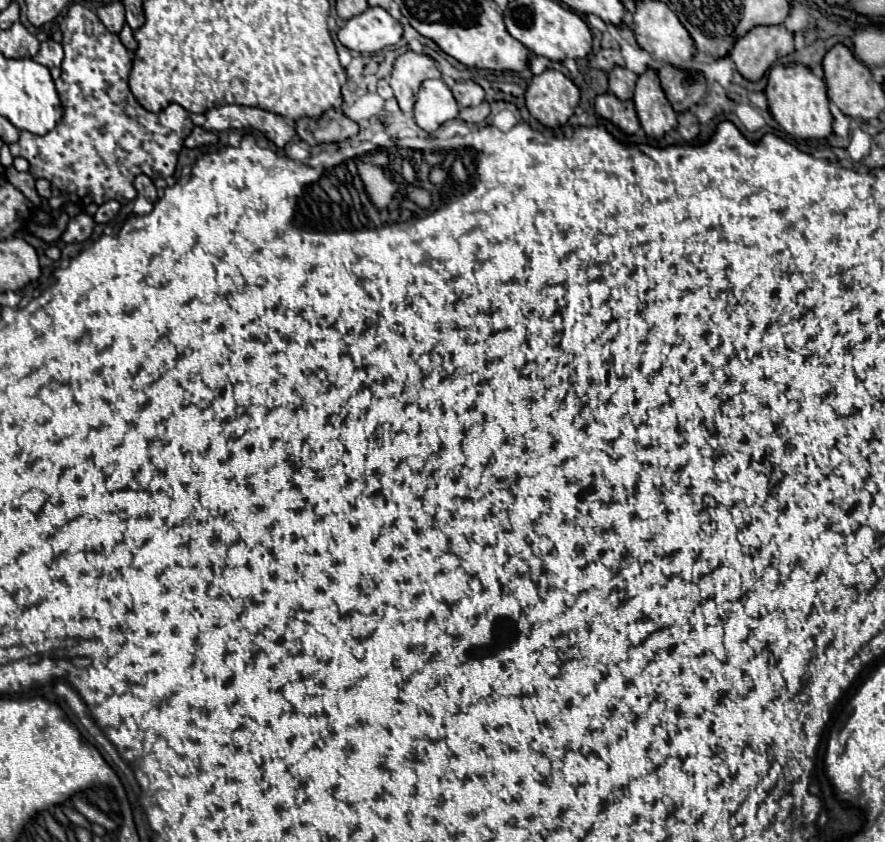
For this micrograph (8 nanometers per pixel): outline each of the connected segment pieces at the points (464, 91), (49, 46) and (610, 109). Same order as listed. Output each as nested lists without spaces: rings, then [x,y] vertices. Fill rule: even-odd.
[[[475,82],[453,84],[451,92],[453,92],[455,100],[459,102],[459,106],[479,106],[485,100],[485,90]]]
[[[45,40],[41,42],[41,48],[35,56],[35,60],[47,68],[53,68],[53,66],[61,66],[61,60],[63,60],[63,48],[59,42],[55,40]]]
[[[601,94],[595,100],[595,110],[601,118],[615,124],[623,134],[637,134],[639,120],[631,100],[619,100],[613,94]]]

